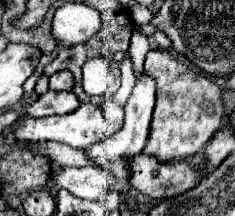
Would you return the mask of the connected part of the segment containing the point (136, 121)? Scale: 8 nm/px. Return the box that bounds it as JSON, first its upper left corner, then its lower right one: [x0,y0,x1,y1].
[86,73,156,179]

